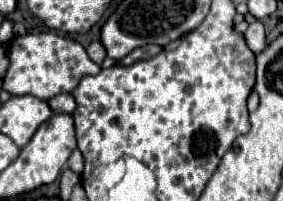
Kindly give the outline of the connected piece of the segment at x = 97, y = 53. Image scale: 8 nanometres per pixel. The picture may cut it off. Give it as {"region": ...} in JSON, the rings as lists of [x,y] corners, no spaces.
{"region":[[[93,41],[89,47],[87,47],[87,53],[91,55],[91,59],[95,61],[95,63],[103,63],[103,59],[105,59],[105,47],[101,45],[101,41]]]}

